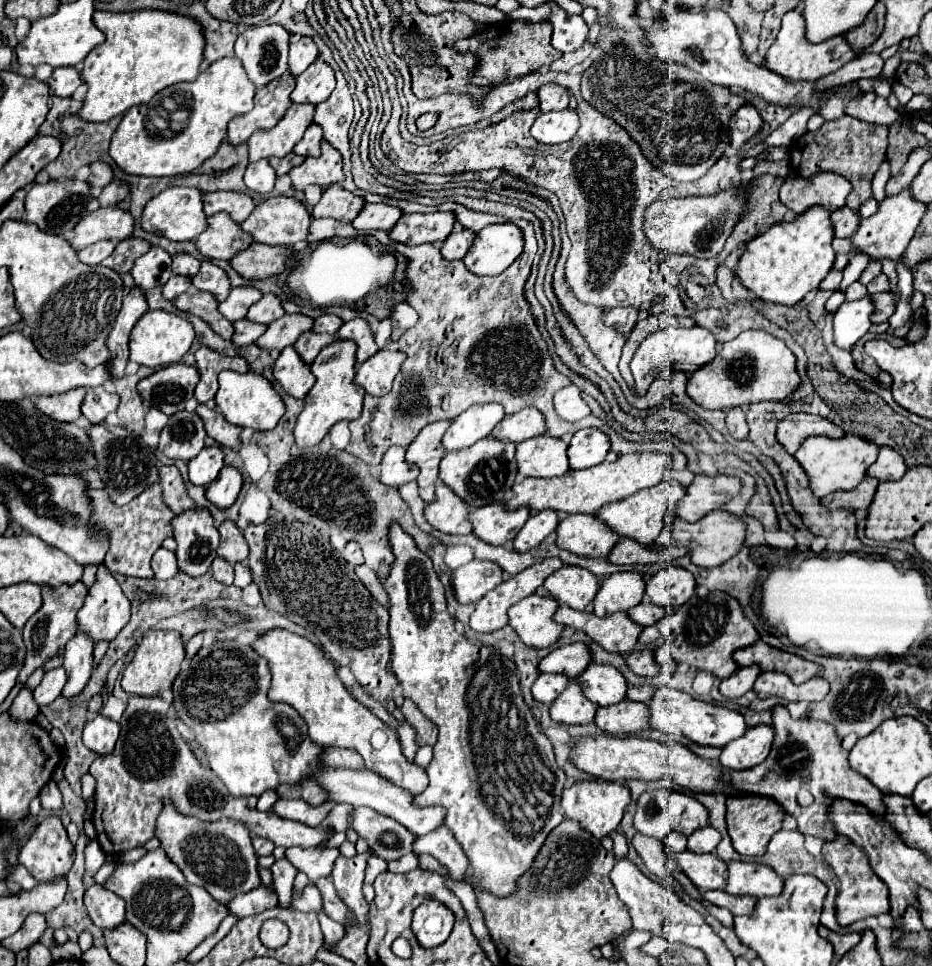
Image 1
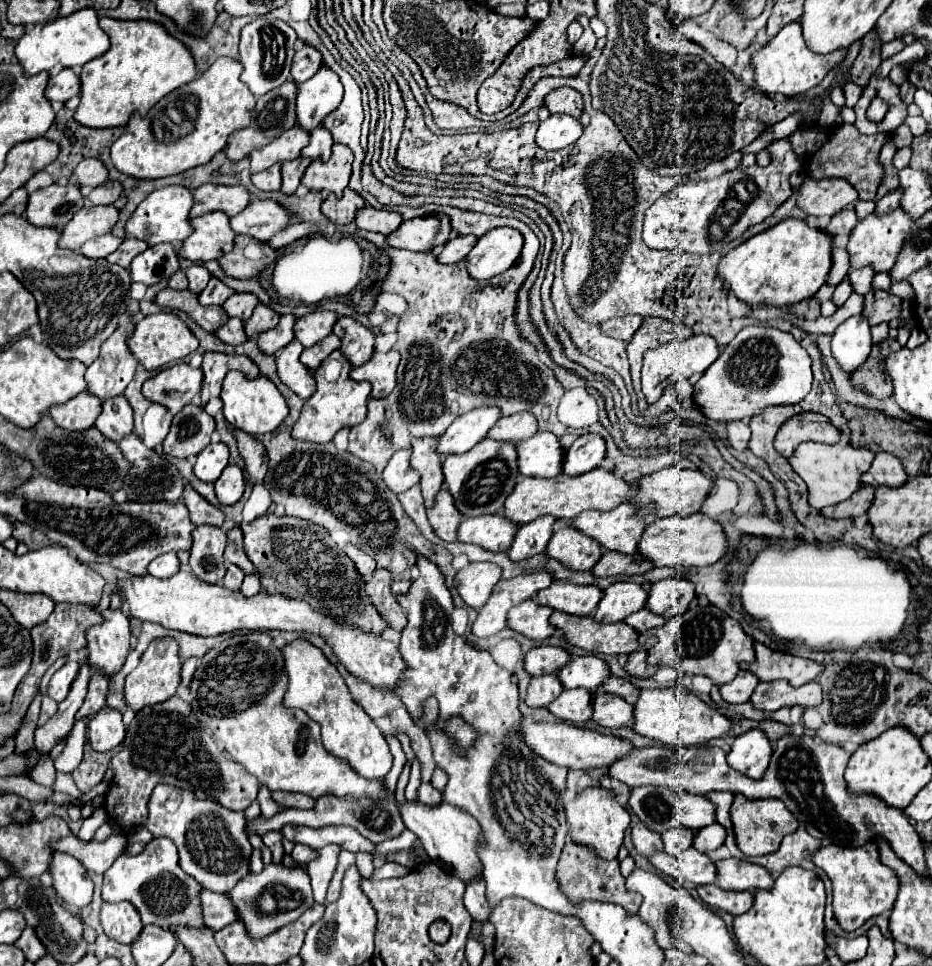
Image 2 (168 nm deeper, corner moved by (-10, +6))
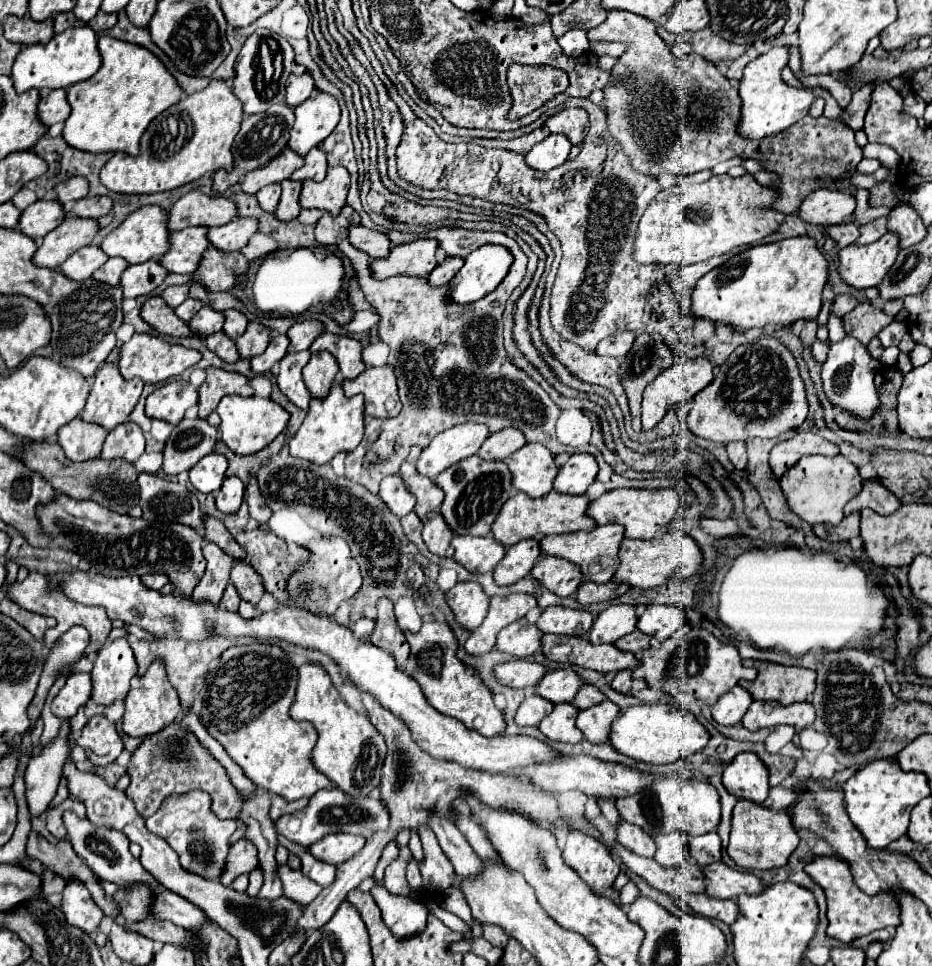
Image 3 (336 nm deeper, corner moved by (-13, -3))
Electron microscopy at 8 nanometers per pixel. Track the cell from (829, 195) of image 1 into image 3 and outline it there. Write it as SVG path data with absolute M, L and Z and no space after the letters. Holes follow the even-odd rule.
M820 188L814 190L800 206L798 214L808 224L818 226L832 226L832 224L844 224L854 214L856 200L850 194L844 194L840 190L828 190Z

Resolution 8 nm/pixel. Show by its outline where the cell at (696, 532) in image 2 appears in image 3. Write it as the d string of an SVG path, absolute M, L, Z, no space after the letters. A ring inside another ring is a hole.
M672 530L668 534L660 534L660 538L650 538L650 540L632 540L632 538L624 538L622 548L620 548L620 568L614 574L614 582L628 582L630 586L636 588L654 588L654 586L662 586L668 582L668 578L684 566L684 576L696 576L696 572L702 568L704 562L704 552L700 548L700 544L678 532Z

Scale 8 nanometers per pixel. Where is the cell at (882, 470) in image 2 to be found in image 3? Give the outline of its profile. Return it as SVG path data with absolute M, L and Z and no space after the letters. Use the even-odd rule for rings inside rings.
M866 480L862 492L856 494L844 508L844 514L872 508L874 512L886 516L886 514L892 514L900 504L902 504L900 498L892 490L888 490L880 480Z

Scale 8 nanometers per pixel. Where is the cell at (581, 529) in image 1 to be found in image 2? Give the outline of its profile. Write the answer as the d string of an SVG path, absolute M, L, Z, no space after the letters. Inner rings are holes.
M561 525L553 533L545 553L571 571L589 571L601 557L601 547L597 545L597 541L577 533L573 527Z

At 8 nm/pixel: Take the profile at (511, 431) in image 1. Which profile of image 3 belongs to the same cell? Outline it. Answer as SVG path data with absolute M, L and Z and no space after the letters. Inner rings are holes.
M504 428L500 432L494 432L488 436L488 440L482 444L482 450L478 454L484 460L506 460L510 454L520 450L526 444L526 436L520 430Z

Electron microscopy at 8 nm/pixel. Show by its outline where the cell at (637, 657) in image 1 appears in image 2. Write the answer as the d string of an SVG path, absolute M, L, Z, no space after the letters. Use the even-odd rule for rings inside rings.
M645 651L631 653L631 655L627 657L627 663L625 663L623 669L625 669L631 677L647 679L647 677L651 677L659 667L655 667L655 665L645 665L645 659L647 659L647 653L645 653Z

